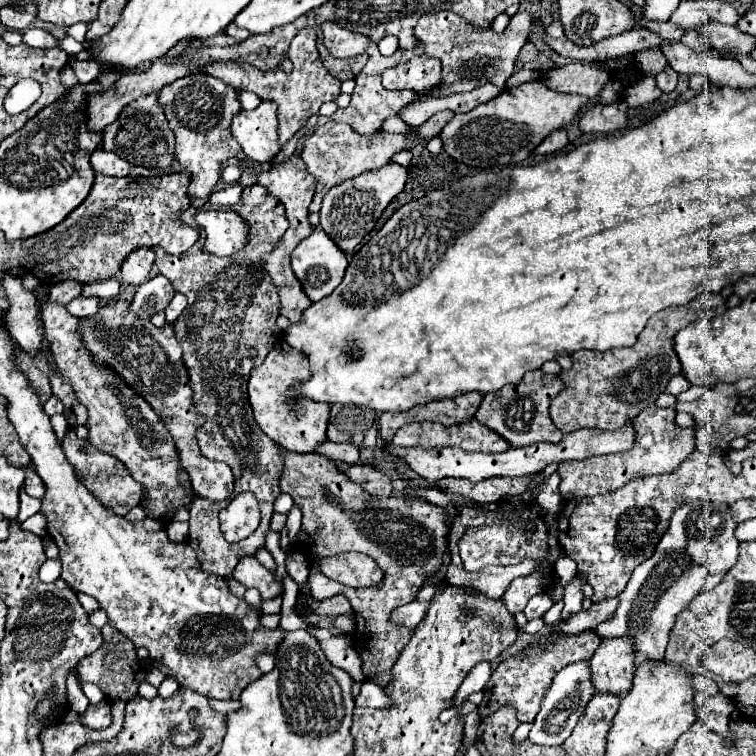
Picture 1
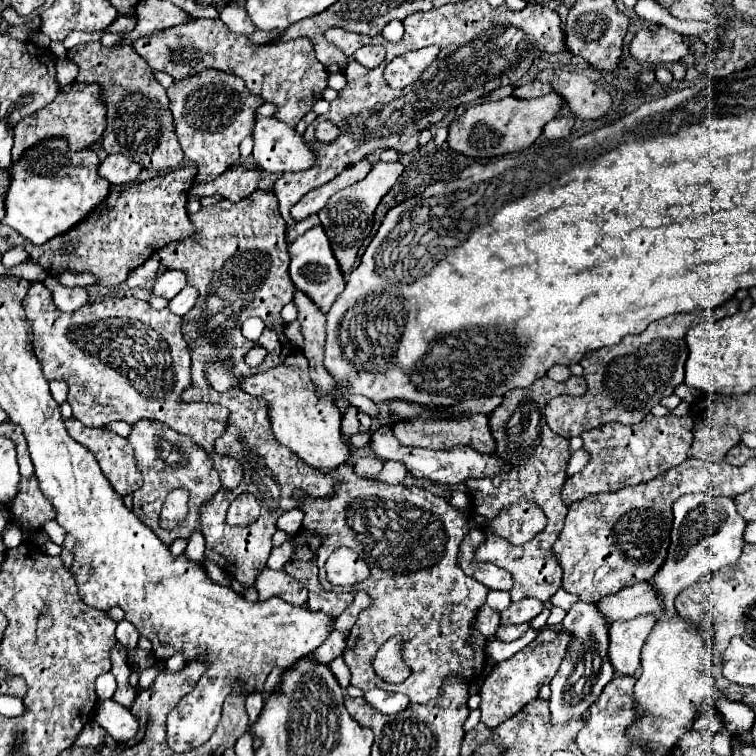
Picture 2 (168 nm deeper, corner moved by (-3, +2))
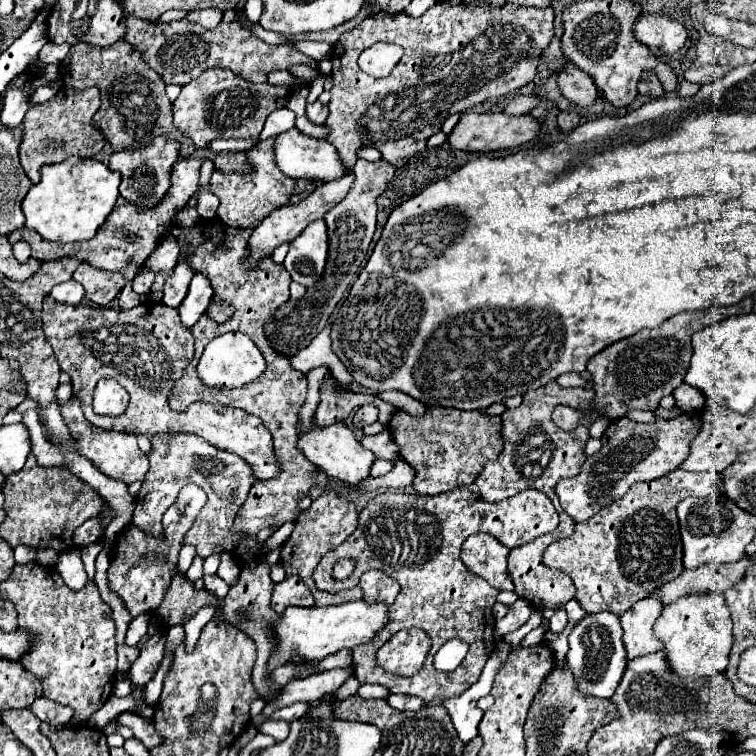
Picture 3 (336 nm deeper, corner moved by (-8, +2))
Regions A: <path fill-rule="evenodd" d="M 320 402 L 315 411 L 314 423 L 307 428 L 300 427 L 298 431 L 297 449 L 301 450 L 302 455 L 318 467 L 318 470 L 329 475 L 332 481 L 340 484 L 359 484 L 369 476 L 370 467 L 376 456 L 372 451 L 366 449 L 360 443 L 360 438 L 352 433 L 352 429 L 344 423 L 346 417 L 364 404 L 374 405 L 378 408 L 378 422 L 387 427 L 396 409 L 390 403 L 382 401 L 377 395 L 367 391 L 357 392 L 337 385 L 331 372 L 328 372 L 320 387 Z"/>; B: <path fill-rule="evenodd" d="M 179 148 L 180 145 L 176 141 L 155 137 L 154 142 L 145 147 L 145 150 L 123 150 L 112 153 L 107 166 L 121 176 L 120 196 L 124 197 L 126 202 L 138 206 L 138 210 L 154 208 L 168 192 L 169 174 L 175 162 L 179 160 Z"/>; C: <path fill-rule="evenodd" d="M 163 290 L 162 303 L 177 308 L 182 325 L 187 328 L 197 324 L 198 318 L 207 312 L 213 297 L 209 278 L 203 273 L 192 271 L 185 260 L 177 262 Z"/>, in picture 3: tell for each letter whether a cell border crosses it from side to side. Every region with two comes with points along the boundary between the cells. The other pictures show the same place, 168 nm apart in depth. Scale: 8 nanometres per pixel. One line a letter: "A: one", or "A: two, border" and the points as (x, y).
A: two, border (343, 421), (327, 425), (314, 423)
B: one
C: two, border (195, 274), (191, 277), (187, 292), (177, 308)

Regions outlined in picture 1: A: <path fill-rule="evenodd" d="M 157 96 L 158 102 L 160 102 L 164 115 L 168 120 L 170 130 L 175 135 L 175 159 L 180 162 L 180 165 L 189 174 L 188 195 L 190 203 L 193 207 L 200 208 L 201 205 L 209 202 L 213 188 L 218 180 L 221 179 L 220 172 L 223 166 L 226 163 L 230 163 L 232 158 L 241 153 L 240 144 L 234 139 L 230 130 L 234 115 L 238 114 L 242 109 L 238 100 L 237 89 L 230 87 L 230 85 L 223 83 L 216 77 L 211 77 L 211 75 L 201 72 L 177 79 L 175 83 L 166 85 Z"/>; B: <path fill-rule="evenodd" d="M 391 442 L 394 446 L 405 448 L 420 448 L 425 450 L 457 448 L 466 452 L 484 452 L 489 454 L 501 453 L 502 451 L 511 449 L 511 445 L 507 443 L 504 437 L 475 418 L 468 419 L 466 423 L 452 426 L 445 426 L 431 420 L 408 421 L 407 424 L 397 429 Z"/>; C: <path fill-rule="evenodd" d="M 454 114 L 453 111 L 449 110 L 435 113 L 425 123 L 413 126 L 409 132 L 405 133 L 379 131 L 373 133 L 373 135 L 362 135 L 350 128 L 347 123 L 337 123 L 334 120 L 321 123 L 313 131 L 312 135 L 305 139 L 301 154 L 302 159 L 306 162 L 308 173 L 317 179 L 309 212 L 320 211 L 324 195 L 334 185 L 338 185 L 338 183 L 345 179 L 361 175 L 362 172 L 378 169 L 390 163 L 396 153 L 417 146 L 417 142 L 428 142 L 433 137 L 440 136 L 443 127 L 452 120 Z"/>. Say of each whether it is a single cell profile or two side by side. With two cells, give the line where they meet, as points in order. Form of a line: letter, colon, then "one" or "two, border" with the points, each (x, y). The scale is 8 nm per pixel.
A: one
B: one
C: one

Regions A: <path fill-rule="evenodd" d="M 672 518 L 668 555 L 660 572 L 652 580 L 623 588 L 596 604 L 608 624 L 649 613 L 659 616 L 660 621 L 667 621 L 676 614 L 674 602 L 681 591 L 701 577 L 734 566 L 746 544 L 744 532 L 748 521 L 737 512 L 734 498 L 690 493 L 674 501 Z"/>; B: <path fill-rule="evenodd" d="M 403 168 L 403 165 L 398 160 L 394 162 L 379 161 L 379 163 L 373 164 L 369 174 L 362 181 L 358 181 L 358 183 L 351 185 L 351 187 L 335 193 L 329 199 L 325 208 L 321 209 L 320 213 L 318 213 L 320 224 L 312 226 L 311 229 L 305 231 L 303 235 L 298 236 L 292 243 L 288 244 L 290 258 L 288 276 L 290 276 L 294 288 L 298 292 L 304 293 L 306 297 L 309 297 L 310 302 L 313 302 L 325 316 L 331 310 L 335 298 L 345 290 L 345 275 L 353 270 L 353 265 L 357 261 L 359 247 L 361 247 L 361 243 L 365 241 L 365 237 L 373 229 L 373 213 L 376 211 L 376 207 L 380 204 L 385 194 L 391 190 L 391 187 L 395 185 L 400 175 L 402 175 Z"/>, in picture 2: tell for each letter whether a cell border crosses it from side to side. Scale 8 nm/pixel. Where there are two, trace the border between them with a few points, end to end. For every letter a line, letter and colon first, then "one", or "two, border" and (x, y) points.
A: two, border (647, 582), (656, 590), (663, 603), (663, 609), (658, 615)
B: two, border (320, 223), (330, 244), (337, 267), (345, 274)

